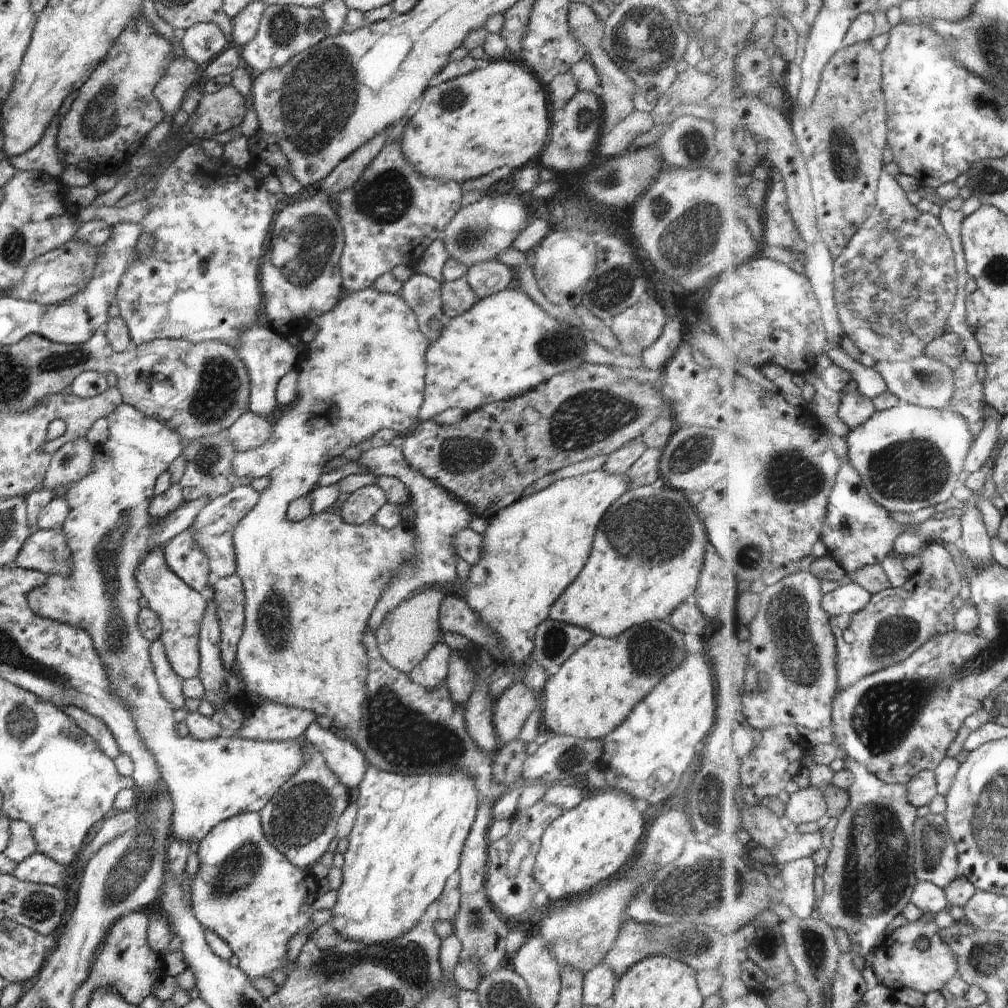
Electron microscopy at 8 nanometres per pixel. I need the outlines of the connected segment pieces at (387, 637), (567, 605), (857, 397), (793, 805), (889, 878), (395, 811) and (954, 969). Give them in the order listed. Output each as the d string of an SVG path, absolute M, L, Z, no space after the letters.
M427 586L402 600L394 610L384 616L382 625L376 628L375 638L379 654L390 666L408 675L442 640L443 631L438 620L442 600L446 596L441 587Z
M645 485L639 488L629 489L625 494L622 494L622 497L618 498L618 500L606 510L604 516L602 516L598 529L594 534L593 546L592 550L590 550L588 562L586 562L582 573L578 574L576 580L574 580L574 582L562 592L562 596L550 606L549 619L584 628L584 630L592 632L593 636L604 636L605 638L617 638L622 632L626 632L628 628L640 626L640 624L646 622L667 621L670 614L672 614L678 606L693 599L699 584L700 574L709 545L707 530L703 522L698 518L693 507L688 503L685 495L680 490L675 490L667 486L658 488L654 485Z
M857 389L845 394L839 417L851 430L856 430L862 424L866 424L868 420L872 420L877 412L874 400L864 396Z
M818 788L800 790L798 794L792 796L788 804L788 816L796 826L818 822L820 818L826 816L826 812L828 812L828 802L824 792Z
M860 764L856 768L856 784L852 786L852 804L840 816L840 824L833 832L834 850L826 866L826 882L828 890L824 900L820 900L820 912L826 922L834 928L844 928L850 932L854 950L860 956L868 956L878 940L882 940L886 928L898 918L908 904L912 903L918 878L914 870L914 856L916 856L915 826L918 819L918 809L908 796L908 787L898 783L886 783L881 780L870 768Z
M367 766L367 772L364 774L364 779L358 786L358 799L356 800L357 816L354 822L354 827L348 838L348 850L344 853L344 867L342 868L343 878L342 886L336 891L336 900L331 908L332 919L329 920L332 928L342 934L345 940L352 942L364 942L364 944L386 944L390 940L400 938L402 934L416 926L416 922L420 921L420 917L430 904L436 902L440 894L444 891L446 881L460 867L460 858L468 839L468 834L473 826L476 818L477 809L481 795L476 790L474 778L470 778L466 772L460 770L452 770L450 774L434 774L434 775L398 775L388 773L382 770L377 770L374 766Z
M932 922L909 923L902 926L894 938L888 938L888 944L876 956L876 974L882 978L880 984L888 986L890 990L900 988L916 988L924 994L944 990L948 982L960 973L958 956L948 942L944 942L941 928Z

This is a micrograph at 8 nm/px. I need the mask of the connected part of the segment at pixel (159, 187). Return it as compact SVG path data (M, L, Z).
M193 142L186 146L184 150L178 152L177 160L171 166L164 170L164 174L158 178L154 192L150 194L148 200L148 214L142 218L140 226L144 232L150 232L154 242L152 254L150 256L137 256L136 260L130 264L126 274L120 280L118 286L117 298L115 304L120 309L120 317L126 324L126 330L131 339L133 347L140 344L153 342L159 339L186 340L190 343L200 343L205 341L219 341L226 345L238 342L240 334L254 326L254 322L261 318L262 293L261 293L261 268L262 258L268 252L268 242L272 233L272 220L276 217L276 206L280 201L280 196L271 194L263 186L261 179L255 179L249 171L240 170L232 166L231 162L221 156L217 161L211 163L211 160L205 155L199 142Z

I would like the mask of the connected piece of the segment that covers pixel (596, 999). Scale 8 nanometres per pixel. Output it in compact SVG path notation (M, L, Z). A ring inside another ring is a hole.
M602 962L583 976L583 1004L600 1007L608 998L613 997L617 984L614 970Z

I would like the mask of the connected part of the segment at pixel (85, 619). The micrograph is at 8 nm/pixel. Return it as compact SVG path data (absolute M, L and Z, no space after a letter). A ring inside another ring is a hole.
M120 404L106 416L108 424L108 439L104 445L97 448L92 456L92 470L72 482L70 489L62 497L66 500L70 512L62 524L66 534L66 542L72 550L72 572L64 576L50 576L44 586L32 590L28 594L30 610L42 618L50 618L62 624L70 624L82 628L90 634L98 656L106 668L110 690L118 694L118 698L126 704L132 718L136 720L138 734L144 746L152 752L162 783L172 800L172 837L182 842L199 842L220 822L233 818L244 812L260 813L278 793L284 783L304 766L304 752L296 740L279 742L261 742L225 735L212 740L200 741L191 737L178 736L174 720L174 706L166 702L160 694L158 682L154 674L149 648L151 643L140 634L138 618L140 615L139 600L142 598L136 582L136 568L146 558L150 550L160 544L165 545L178 534L192 526L194 518L208 506L206 498L192 502L191 506L180 507L163 525L154 525L148 516L148 506L153 500L157 478L183 454L182 438L176 430L162 424L160 420L144 416L136 408L128 404Z

